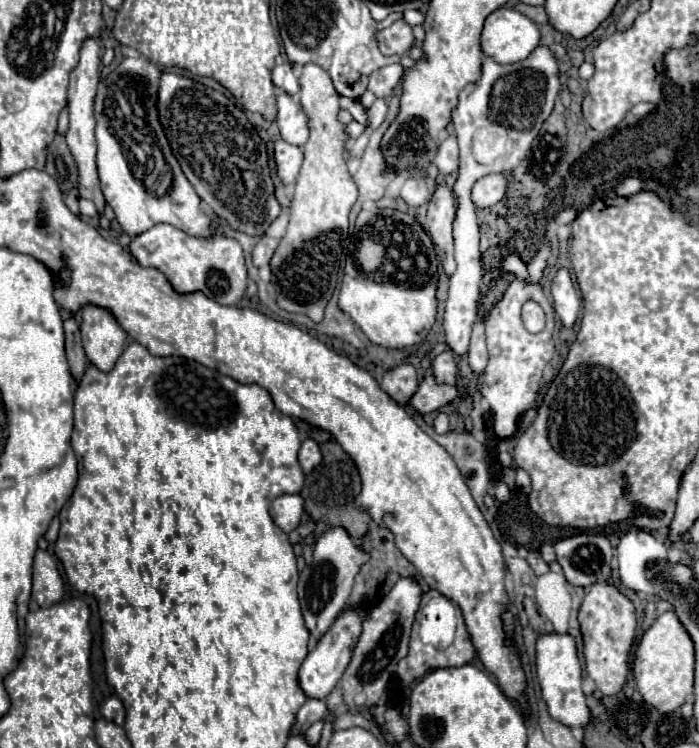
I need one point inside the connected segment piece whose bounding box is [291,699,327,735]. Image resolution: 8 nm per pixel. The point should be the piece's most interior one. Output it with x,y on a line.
315,709

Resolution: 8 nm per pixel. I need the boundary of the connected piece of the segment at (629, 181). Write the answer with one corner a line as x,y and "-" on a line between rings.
627,177
627,179
623,179
623,181
615,187
615,191
621,193
621,195
625,195
625,197
635,195
635,193
641,191
641,181
635,179
635,177

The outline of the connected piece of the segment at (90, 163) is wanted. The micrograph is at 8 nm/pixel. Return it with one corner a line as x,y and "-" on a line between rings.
87,39
81,49
81,59
77,69
71,73
69,81
69,129
67,129
67,145
73,153
73,159
77,163
79,171
79,197
85,197
95,203
97,211
103,213
105,209
105,199
99,187
99,175
97,175
97,145
95,145
95,113
93,113
93,103
95,103
95,93
99,85
99,45
101,39

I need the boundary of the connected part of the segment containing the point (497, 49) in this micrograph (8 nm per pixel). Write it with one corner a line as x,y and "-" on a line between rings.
501,7
487,17
481,47
483,53
497,63
517,63
527,59
531,51
539,47
539,41
539,29
529,17
515,9

